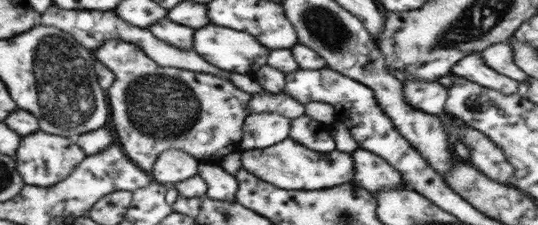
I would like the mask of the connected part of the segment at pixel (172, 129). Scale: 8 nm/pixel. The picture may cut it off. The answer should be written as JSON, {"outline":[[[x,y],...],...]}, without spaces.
{"outline":[[[119,39],[105,41],[101,49],[95,51],[95,59],[107,65],[117,75],[113,85],[109,87],[111,123],[123,151],[143,171],[150,173],[156,159],[166,149],[180,149],[202,163],[218,165],[226,155],[241,151],[242,127],[249,115],[246,109],[251,93],[239,89],[231,80],[213,77],[209,73],[193,73],[187,69],[159,67],[137,45]]]}

